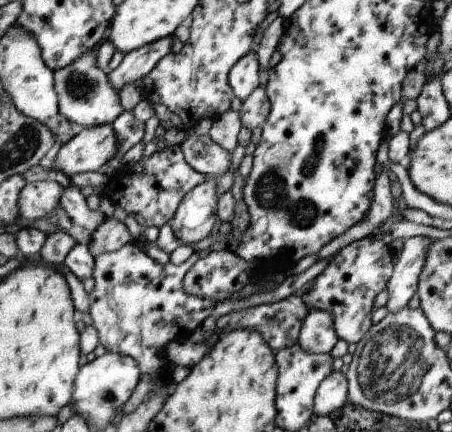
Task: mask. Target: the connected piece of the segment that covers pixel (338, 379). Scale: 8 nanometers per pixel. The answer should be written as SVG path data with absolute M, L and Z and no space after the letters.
M333 371L321 381L313 405L313 413L317 416L329 416L337 409L343 408L347 399L346 378L339 371Z

